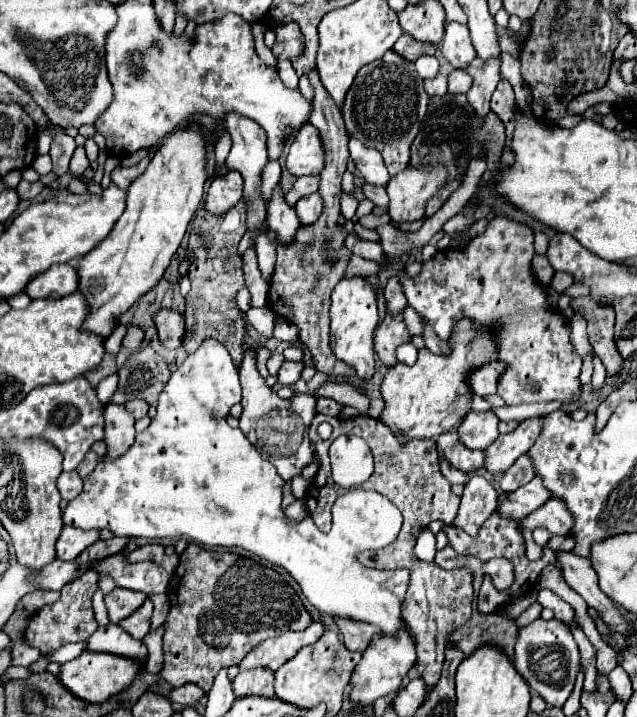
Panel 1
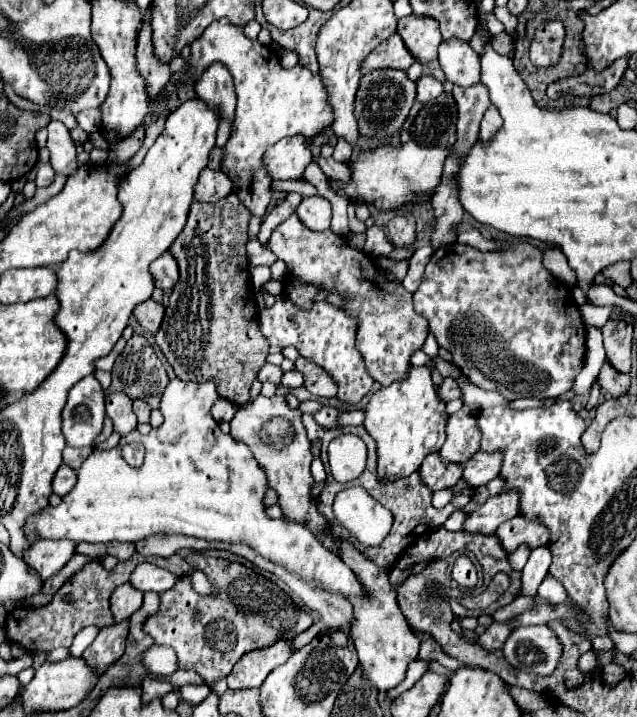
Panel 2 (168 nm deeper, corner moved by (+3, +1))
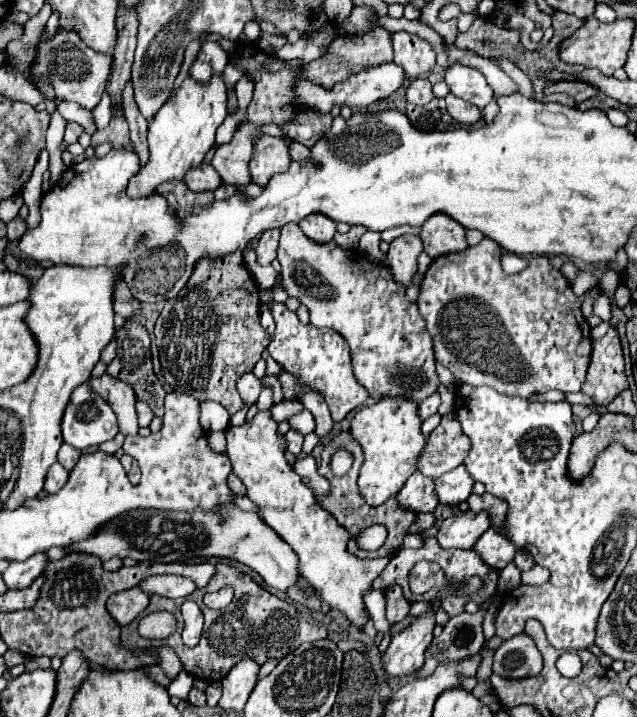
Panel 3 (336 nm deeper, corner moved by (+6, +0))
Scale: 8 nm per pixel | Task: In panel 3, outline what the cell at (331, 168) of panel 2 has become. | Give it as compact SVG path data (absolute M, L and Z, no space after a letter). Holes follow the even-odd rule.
M289 142L289 154L291 154L291 160L307 160L309 158L309 148L307 146L301 146L297 142Z

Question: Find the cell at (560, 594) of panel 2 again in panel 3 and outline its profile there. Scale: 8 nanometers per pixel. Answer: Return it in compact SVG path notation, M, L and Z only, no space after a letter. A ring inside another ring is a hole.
M533 566L529 572L521 574L521 580L523 580L523 584L539 586L539 584L543 584L543 582L549 580L549 570L543 568L543 566Z

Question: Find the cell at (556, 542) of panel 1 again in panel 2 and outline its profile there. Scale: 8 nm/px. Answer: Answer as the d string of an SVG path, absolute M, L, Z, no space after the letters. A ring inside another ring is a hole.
M536 547L530 553L530 559L526 567L522 569L522 595L536 595L538 585L548 573L552 553L548 553L548 547Z

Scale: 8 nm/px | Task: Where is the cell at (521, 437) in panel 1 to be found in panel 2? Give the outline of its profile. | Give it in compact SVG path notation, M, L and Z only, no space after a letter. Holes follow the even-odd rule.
M476 453L468 463L464 463L464 481L470 487L480 487L500 475L502 453Z

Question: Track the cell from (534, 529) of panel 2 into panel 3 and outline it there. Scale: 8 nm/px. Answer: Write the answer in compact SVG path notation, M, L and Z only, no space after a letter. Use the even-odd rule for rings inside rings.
M493 528L487 530L473 548L481 554L481 558L487 562L487 566L491 566L493 570L503 570L517 552L515 544L509 538L503 538Z

